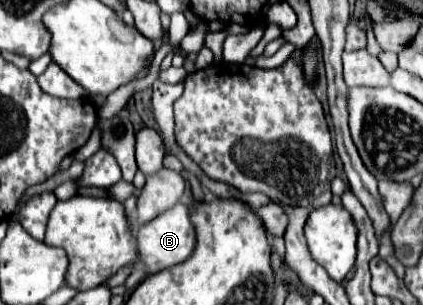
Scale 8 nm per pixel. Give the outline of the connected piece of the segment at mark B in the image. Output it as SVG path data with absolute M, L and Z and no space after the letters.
M175 204L169 208L169 212L163 212L157 216L157 220L151 220L149 224L143 224L137 232L137 246L139 246L139 260L147 266L149 274L157 274L165 268L171 268L175 264L185 262L197 244L197 234L191 222L191 208L187 204Z

